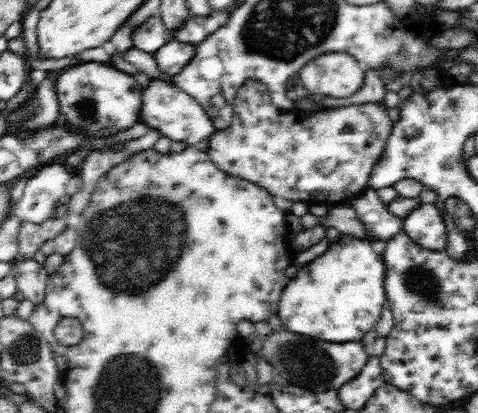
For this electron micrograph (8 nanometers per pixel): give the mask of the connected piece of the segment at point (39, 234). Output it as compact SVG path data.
M71 214L64 218L51 217L41 223L33 223L20 219L18 231L18 257L30 257L33 259L35 251L47 240L52 240L65 226L73 226L75 229L81 223L80 214Z

